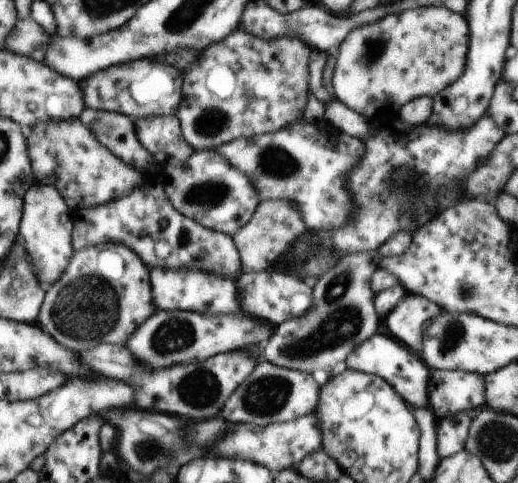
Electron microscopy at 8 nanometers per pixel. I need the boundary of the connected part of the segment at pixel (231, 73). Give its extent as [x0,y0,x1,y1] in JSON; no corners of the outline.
[176,30,311,151]

